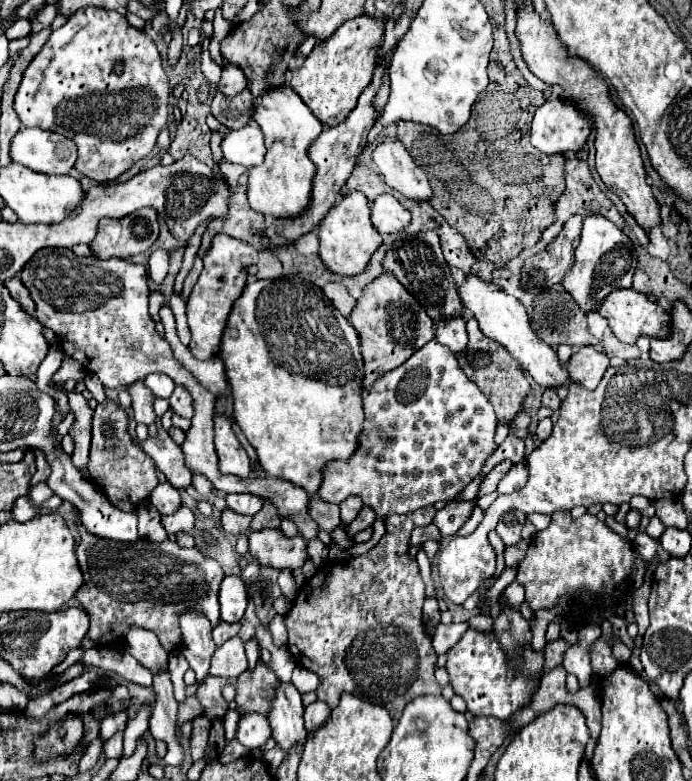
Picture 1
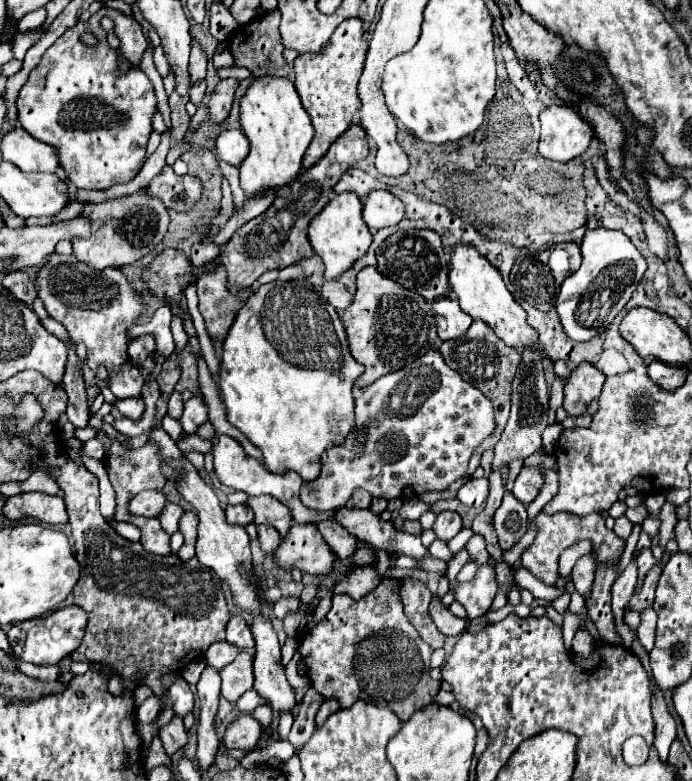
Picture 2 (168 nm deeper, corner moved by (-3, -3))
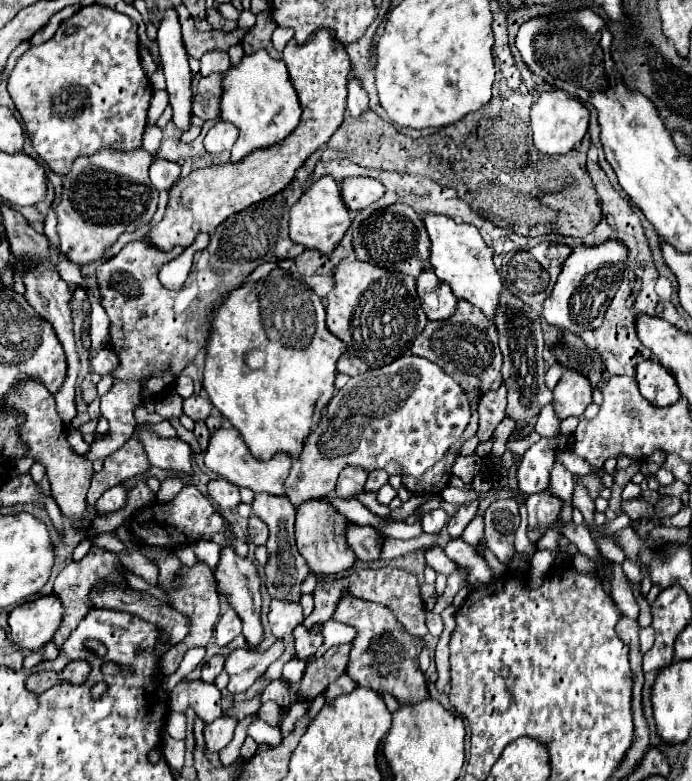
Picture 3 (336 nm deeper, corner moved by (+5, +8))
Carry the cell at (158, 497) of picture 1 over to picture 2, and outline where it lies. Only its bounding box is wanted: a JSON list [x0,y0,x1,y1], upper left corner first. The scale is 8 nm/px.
[128,490,166,516]

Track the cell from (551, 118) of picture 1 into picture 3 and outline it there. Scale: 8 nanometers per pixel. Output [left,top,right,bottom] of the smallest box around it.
[532,91,590,153]

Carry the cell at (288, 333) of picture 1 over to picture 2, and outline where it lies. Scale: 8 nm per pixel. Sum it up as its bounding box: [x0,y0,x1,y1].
[218,280,364,480]

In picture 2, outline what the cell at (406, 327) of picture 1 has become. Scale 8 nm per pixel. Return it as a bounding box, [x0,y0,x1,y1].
[340,266,438,388]

